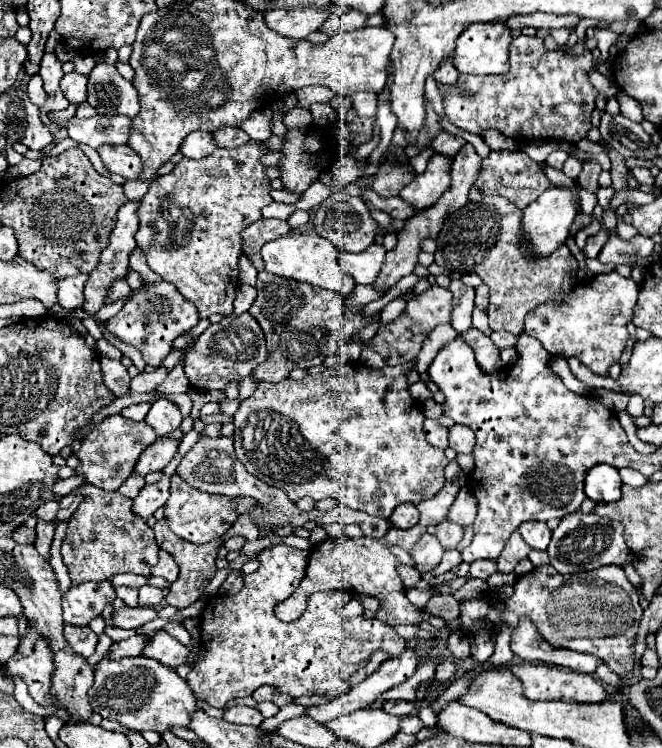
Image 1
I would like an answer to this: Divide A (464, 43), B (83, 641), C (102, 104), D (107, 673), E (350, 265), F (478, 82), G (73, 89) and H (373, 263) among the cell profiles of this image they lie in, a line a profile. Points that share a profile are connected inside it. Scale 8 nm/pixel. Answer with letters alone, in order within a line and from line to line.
A
B
C
D
E H
F
G

